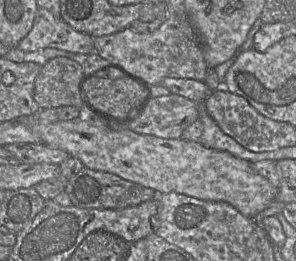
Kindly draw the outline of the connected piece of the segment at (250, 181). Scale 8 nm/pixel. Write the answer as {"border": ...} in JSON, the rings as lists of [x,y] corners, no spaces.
{"border":[[[87,113],[69,121],[41,121],[37,116],[20,117],[17,120],[26,124],[42,144],[67,152],[69,156],[79,159],[86,168],[112,173],[122,179],[152,188],[157,195],[176,192],[204,201],[226,202],[242,215],[252,219],[276,200],[278,189],[258,174],[249,161],[237,158],[226,151],[206,148],[198,141],[167,139],[134,133],[128,129],[114,129]]]}

